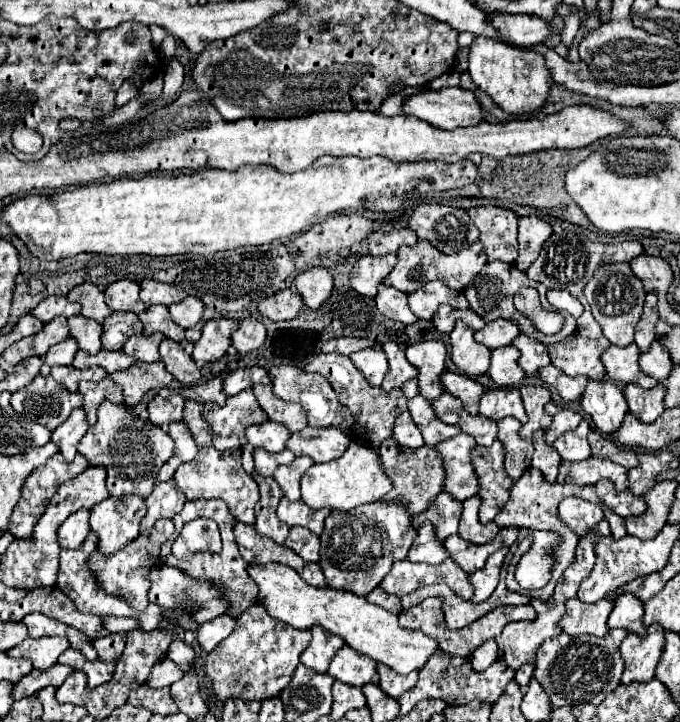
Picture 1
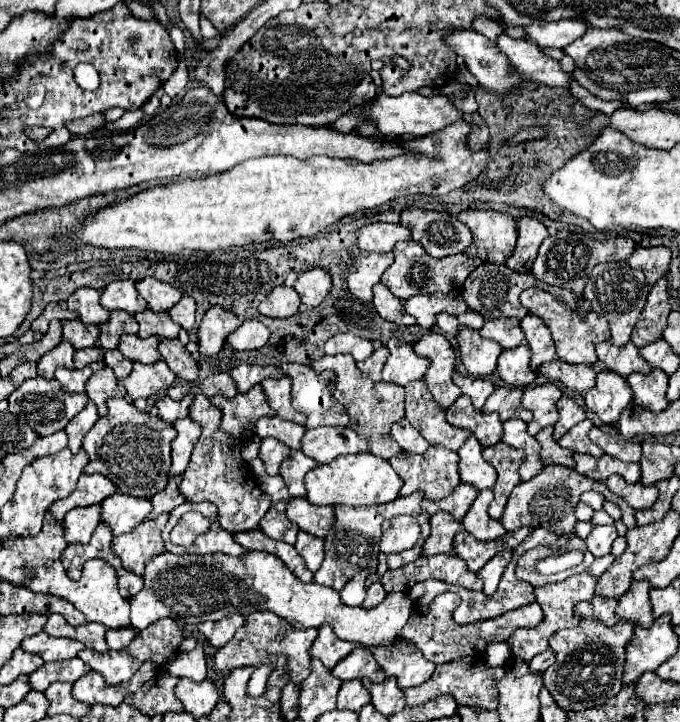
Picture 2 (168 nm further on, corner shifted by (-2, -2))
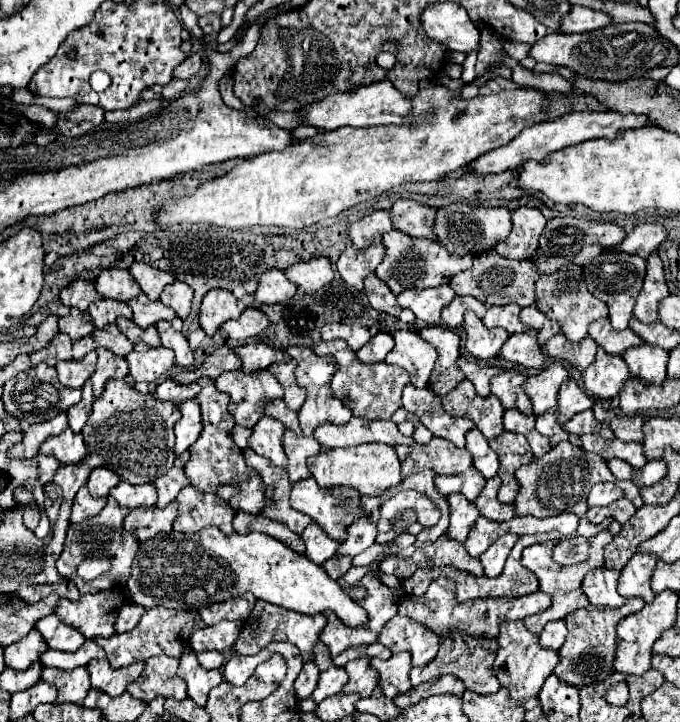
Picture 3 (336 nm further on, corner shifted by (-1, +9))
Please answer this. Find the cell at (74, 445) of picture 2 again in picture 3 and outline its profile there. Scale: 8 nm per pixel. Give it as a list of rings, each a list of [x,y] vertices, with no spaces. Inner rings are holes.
[[[87,380],[87,384],[83,384],[81,392],[83,392],[83,396],[81,396],[79,404],[75,404],[75,406],[71,406],[71,408],[67,410],[67,416],[69,416],[69,428],[71,428],[75,434],[81,432],[81,428],[85,426],[85,422],[87,422],[89,416],[91,416],[93,390],[91,390],[91,382],[89,382],[89,380]]]

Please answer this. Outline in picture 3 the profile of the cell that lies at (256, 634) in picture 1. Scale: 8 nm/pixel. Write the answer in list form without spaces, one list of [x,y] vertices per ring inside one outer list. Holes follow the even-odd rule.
[[[257,600],[251,616],[243,624],[243,640],[241,638],[237,640],[235,650],[237,650],[237,654],[255,654],[261,648],[265,648],[271,640],[281,640],[281,642],[295,644],[301,650],[303,662],[309,662],[309,660],[313,660],[313,646],[319,640],[319,632],[325,628],[325,624],[327,624],[327,620],[323,614],[307,616],[307,614],[287,610],[283,606],[269,604],[265,600]]]

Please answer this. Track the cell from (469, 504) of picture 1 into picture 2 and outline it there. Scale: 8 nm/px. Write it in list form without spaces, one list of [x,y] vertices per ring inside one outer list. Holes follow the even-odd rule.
[[[490,489],[480,491],[478,499],[472,503],[472,507],[468,509],[468,513],[462,519],[464,531],[472,533],[480,541],[494,541],[506,533],[506,529],[502,527],[500,521],[488,519],[488,505],[492,499],[494,499],[494,493]]]

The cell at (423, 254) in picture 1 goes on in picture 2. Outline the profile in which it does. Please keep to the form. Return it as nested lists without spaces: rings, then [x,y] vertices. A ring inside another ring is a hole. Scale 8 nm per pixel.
[[[412,239],[408,241],[400,241],[394,247],[394,263],[384,271],[382,275],[382,283],[400,299],[410,299],[414,295],[420,293],[450,293],[450,291],[460,291],[460,287],[464,285],[466,277],[482,263],[482,259],[476,257],[468,257],[468,255],[452,255],[452,257],[444,257],[444,259],[432,259],[424,247]]]

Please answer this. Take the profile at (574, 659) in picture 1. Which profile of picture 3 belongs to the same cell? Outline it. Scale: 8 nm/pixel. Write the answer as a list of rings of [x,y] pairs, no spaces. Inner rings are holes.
[[[631,598],[621,608],[589,604],[587,608],[571,612],[571,616],[565,618],[569,634],[567,634],[565,644],[559,648],[559,664],[555,666],[553,674],[557,674],[559,680],[563,680],[567,684],[573,684],[573,686],[593,684],[593,682],[599,682],[599,680],[605,680],[607,676],[611,676],[615,672],[615,668],[613,668],[615,642],[617,642],[615,628],[617,628],[621,618],[639,612],[643,606],[645,606],[643,600]]]

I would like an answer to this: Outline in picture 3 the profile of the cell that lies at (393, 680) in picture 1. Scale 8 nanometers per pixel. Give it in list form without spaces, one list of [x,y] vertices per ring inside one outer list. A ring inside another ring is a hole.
[[[405,616],[391,618],[383,626],[379,642],[387,646],[393,654],[411,652],[413,666],[429,664],[439,650],[439,636],[435,636],[431,628],[423,628],[423,624],[407,620]]]

